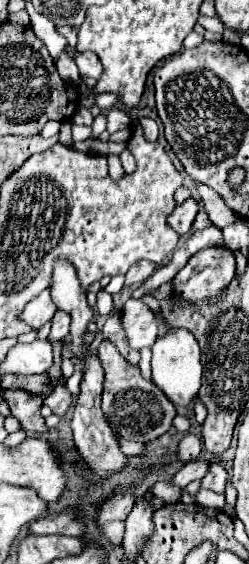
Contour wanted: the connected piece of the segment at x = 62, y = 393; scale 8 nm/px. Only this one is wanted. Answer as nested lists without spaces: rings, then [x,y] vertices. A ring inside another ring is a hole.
[[[55,386],[55,390],[53,390],[53,394],[51,396],[47,396],[47,406],[53,410],[53,414],[57,414],[57,416],[63,416],[67,410],[69,410],[69,406],[71,406],[71,394],[69,394],[69,390],[65,388],[65,386]]]

